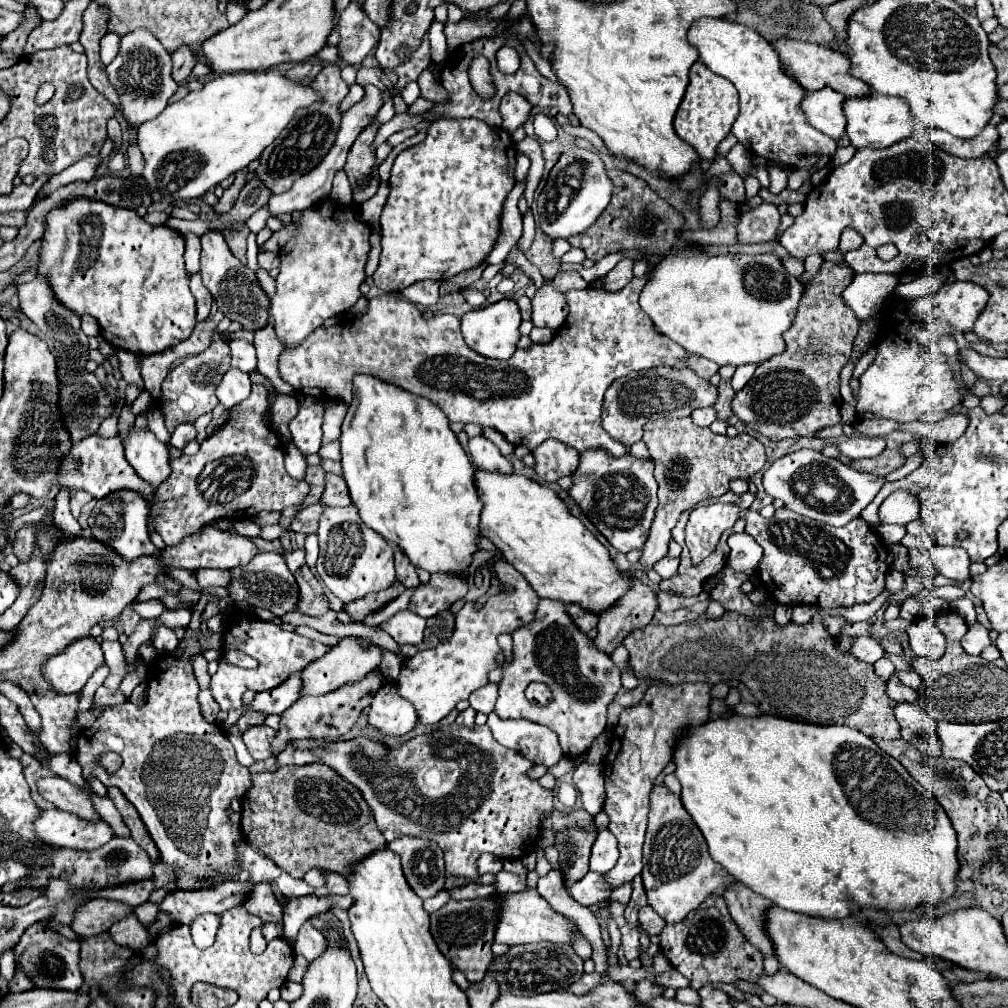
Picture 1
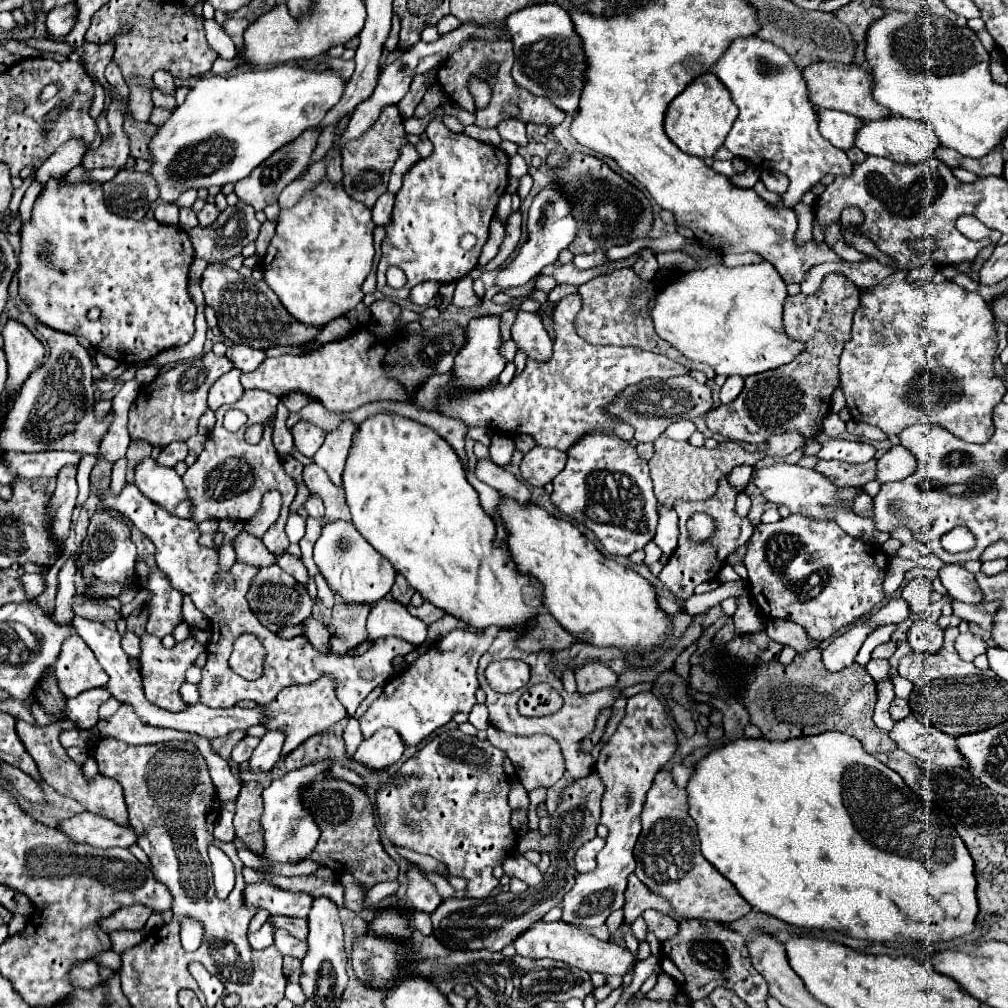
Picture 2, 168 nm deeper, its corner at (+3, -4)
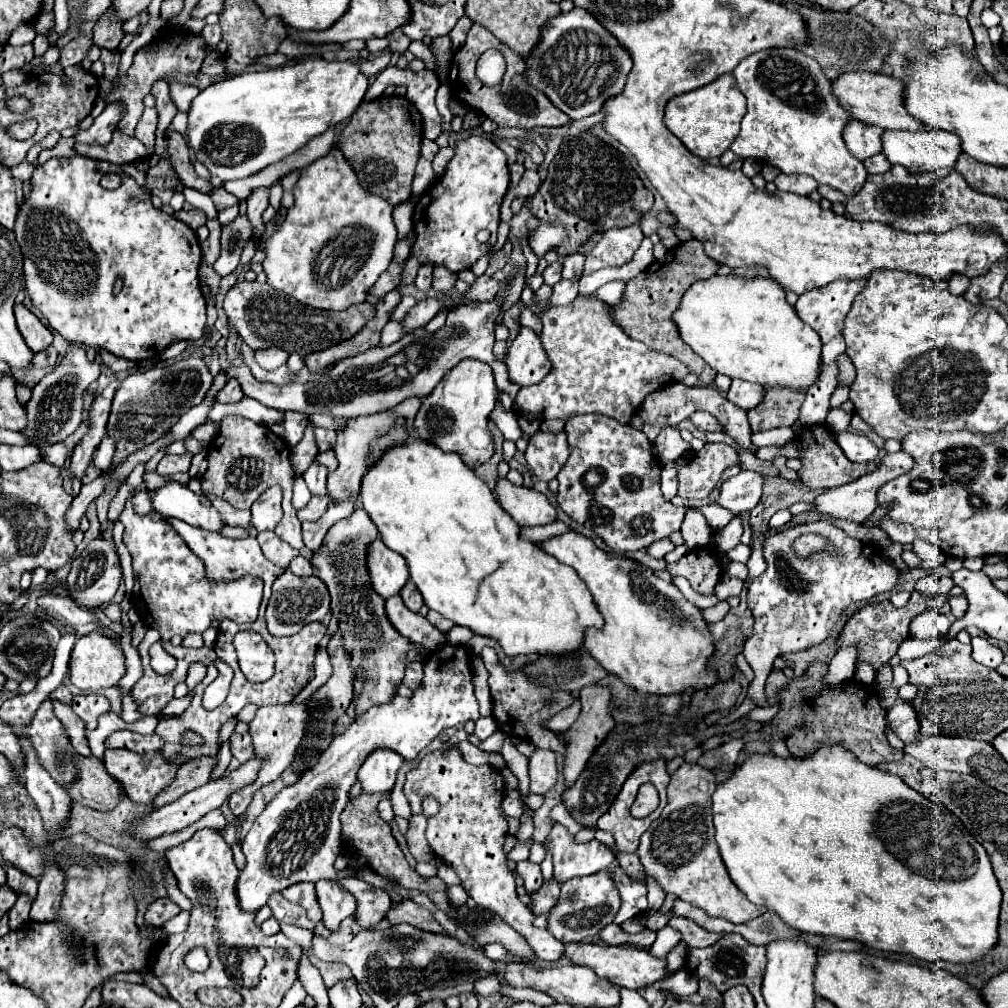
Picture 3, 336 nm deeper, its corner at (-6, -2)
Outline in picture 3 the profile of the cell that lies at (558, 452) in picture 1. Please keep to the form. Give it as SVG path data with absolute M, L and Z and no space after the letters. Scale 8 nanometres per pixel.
M537 432L529 438L529 446L525 452L525 460L531 468L531 472L539 480L553 480L563 464L569 458L569 446L567 446L567 436L565 432L559 434L545 434Z

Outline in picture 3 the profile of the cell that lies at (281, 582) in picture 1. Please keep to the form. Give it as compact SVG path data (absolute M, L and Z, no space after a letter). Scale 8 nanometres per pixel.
M289 568L273 582L273 596L267 604L267 628L273 636L291 636L305 624L323 620L329 612L329 590L317 576L295 576Z

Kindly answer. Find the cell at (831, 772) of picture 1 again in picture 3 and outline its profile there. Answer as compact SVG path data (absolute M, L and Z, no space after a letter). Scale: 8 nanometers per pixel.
M841 744L821 746L805 758L781 758L775 754L751 754L747 760L733 770L733 774L717 786L713 792L713 822L715 840L721 858L729 870L735 886L757 906L767 906L777 912L783 922L789 922L795 930L823 936L837 936L847 940L863 942L875 950L889 950L899 954L911 954L919 960L951 960L951 962L971 962L979 960L997 944L997 918L1001 908L1001 890L993 876L991 862L985 848L967 832L963 822L943 806L931 802L927 796L915 792L899 776L889 774L877 766L861 762L851 750Z

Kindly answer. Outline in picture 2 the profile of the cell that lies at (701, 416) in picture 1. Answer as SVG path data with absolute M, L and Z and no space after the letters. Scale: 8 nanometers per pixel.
M680 420L680 422L676 422L676 424L670 424L670 426L664 430L664 434L666 434L668 438L672 438L672 440L688 440L694 432L696 432L696 426L694 426L692 422L688 422L688 420Z

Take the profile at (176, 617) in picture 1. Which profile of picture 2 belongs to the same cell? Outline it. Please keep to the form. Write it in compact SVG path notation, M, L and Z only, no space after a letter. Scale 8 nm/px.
M184 595L183 602L182 615L184 621L189 626L196 626L201 630L207 629L209 627L208 618L194 606L190 596Z

